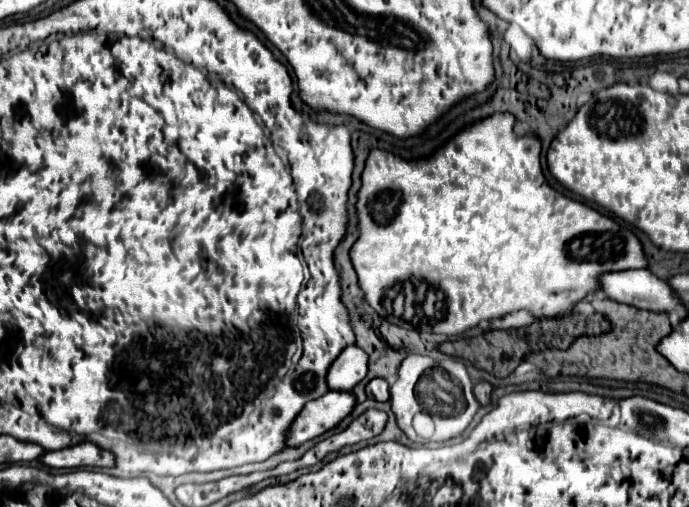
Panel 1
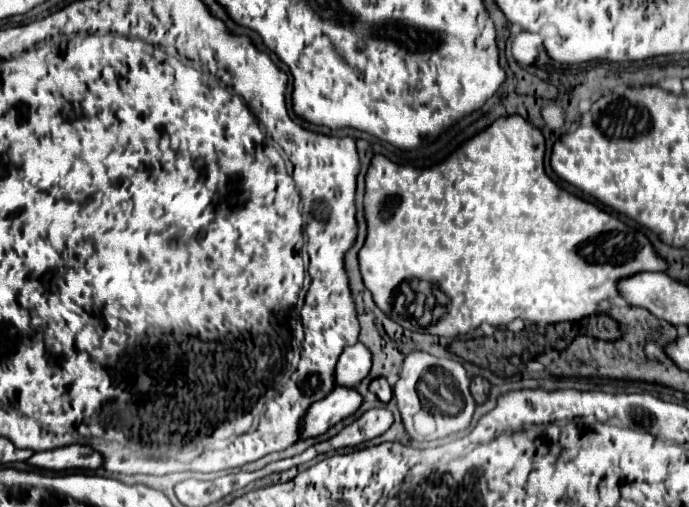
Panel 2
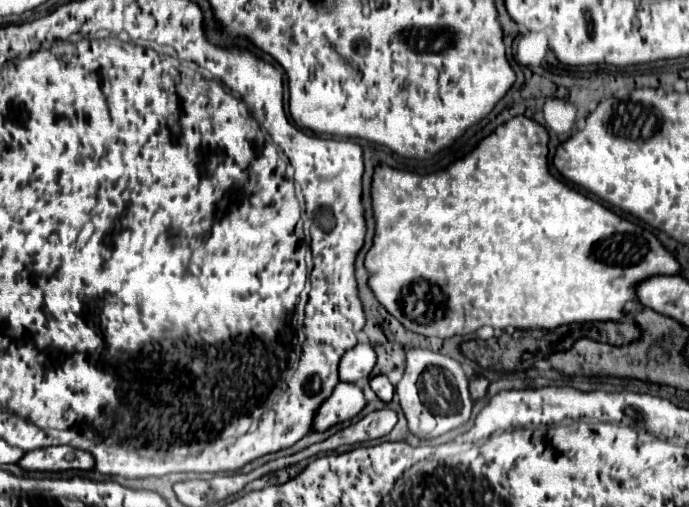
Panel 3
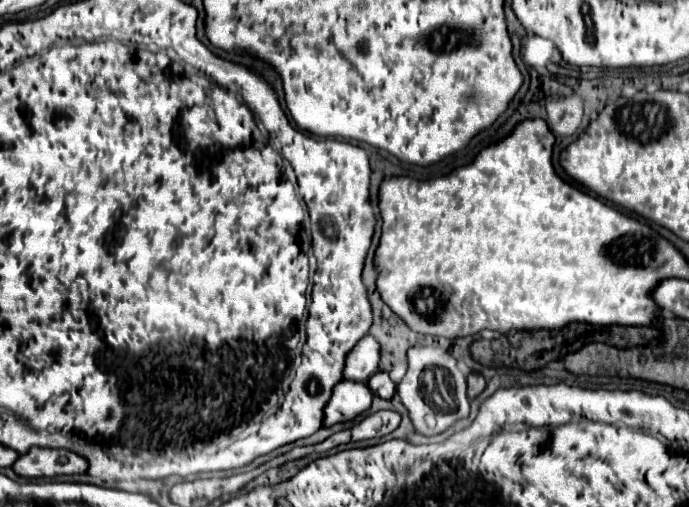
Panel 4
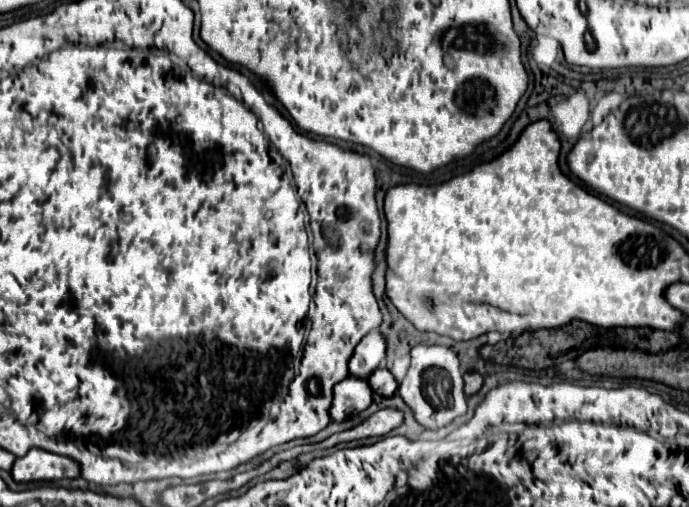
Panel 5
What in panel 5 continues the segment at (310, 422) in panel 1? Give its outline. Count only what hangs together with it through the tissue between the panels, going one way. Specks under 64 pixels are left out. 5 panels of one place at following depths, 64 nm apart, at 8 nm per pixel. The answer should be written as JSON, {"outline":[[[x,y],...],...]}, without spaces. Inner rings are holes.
{"outline":[[[346,376],[334,388],[334,402],[330,408],[330,416],[332,416],[332,420],[342,422],[342,420],[366,410],[370,406],[370,402],[372,402],[372,396],[370,396],[368,380],[362,380],[356,376]]]}

